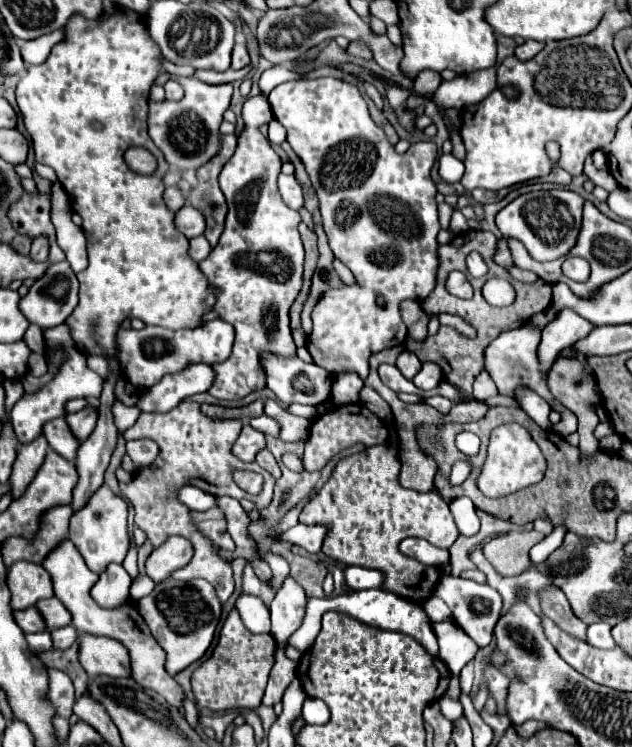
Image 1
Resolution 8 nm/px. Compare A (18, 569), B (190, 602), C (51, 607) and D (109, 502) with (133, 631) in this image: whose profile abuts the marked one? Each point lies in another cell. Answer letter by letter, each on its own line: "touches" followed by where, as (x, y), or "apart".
A: touches (50, 578)
B: touches (154, 639)
C: touches (64, 607)
D: touches (82, 557)

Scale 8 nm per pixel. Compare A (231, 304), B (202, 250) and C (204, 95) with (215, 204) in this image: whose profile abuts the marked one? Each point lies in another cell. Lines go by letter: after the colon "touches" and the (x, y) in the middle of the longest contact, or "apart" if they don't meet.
A: touches (223, 193)
B: touches (207, 240)
C: touches (213, 155)

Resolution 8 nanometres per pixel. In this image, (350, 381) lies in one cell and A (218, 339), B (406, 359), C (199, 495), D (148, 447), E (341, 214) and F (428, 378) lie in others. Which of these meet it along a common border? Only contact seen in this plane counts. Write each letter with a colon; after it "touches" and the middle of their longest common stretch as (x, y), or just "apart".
A: apart
B: apart
C: apart
D: apart
E: touches (351, 372)
F: apart

